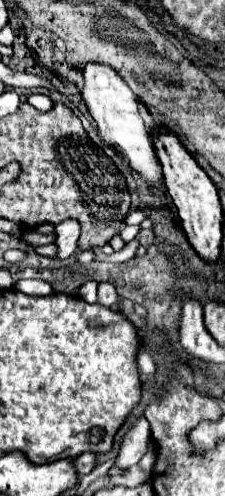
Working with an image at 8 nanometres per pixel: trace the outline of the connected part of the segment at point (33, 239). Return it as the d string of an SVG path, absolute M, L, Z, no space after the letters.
M34 229L34 231L29 231L28 233L25 233L21 236L21 239L24 242L33 246L40 246L53 243L55 241L55 238L56 235L54 233L42 235L41 233L38 233L37 229Z

